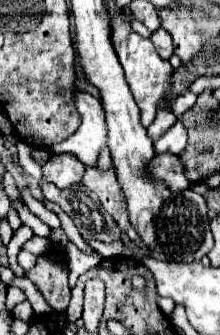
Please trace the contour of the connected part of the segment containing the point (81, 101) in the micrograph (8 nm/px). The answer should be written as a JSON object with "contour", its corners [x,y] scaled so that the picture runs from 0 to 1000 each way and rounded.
{"contour":[[[382,272],[345,278],[345,319],[373,343],[373,373],[318,415],[236,439],[236,457],[336,457],[391,499],[427,499],[455,451],[491,427],[482,337],[464,331],[455,301]]]}

